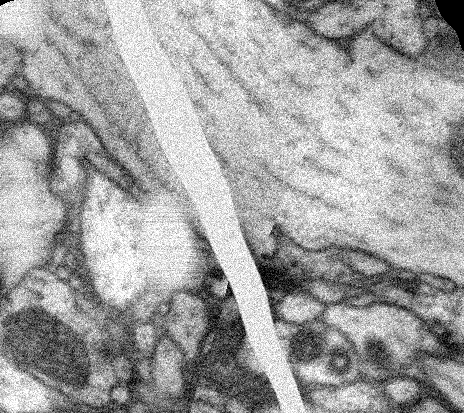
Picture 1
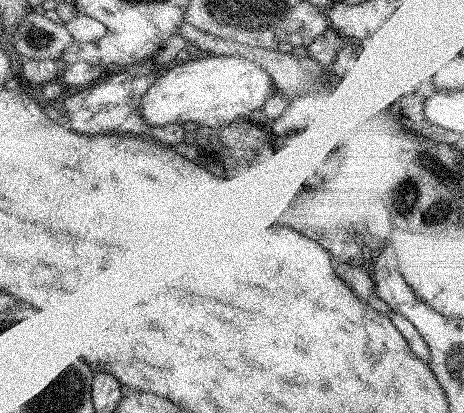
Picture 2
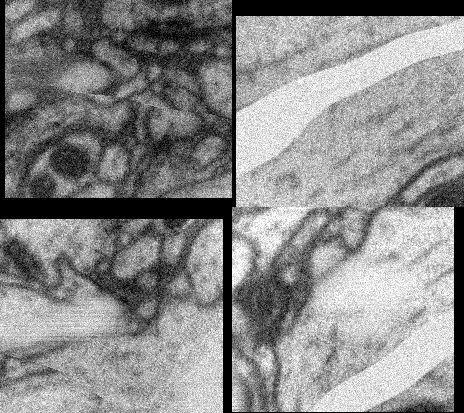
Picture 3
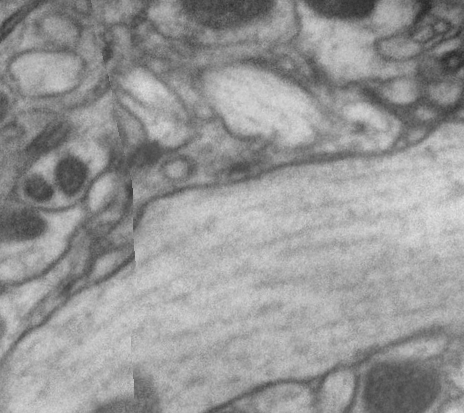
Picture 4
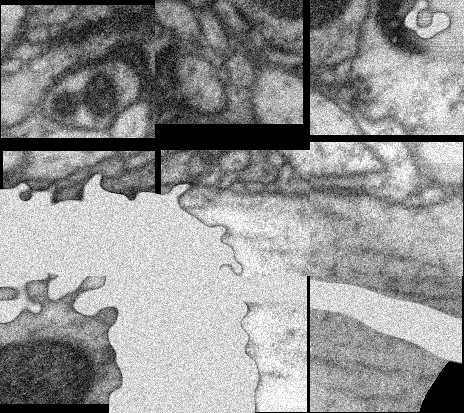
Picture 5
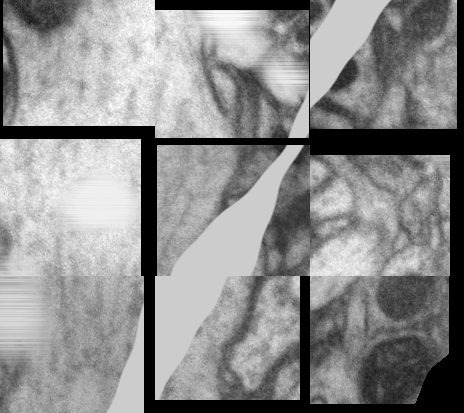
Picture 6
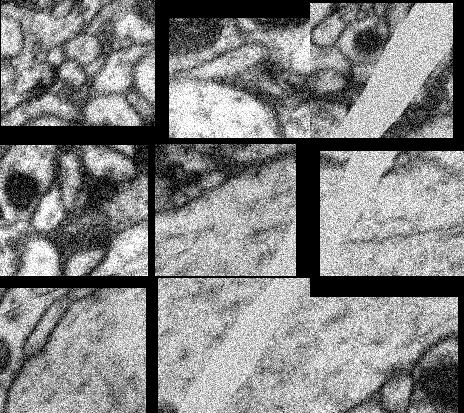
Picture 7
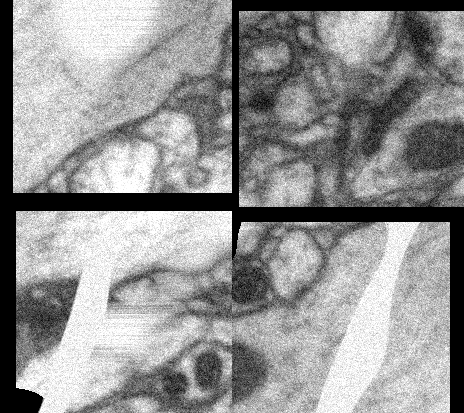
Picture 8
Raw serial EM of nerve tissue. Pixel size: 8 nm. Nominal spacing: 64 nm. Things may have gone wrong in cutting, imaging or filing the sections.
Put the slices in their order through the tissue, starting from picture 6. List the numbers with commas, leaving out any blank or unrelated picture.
6, 7, 2, 4, 1, 5, 3, 8

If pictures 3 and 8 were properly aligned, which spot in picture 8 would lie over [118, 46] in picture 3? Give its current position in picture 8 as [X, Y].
[340, 170]

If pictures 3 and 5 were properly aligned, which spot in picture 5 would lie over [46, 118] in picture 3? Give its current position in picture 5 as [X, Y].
[104, 37]

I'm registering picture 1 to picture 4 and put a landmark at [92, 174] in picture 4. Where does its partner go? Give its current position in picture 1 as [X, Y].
[294, 328]

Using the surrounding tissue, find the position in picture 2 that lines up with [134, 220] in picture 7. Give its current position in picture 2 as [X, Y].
[305, 235]

